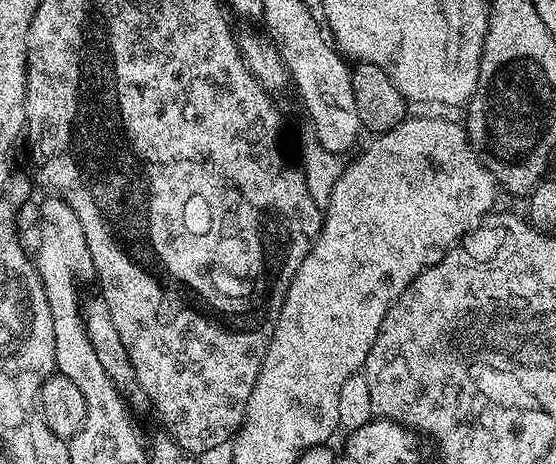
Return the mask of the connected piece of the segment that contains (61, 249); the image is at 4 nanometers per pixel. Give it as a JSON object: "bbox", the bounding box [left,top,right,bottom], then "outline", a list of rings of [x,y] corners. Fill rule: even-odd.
{"bbox":[35,199,124,421],"outline":[[[54,199],[41,209],[41,242],[35,252],[35,264],[47,291],[47,303],[51,307],[51,319],[55,327],[56,372],[71,379],[71,383],[83,391],[85,408],[93,413],[94,418],[114,421],[124,401],[121,392],[111,383],[107,371],[103,371],[103,363],[99,363],[95,347],[87,337],[81,318],[83,297],[77,294],[77,280],[94,276],[91,251],[87,247],[87,235],[83,235],[83,223],[79,223],[79,215],[75,215],[75,211],[71,211],[65,201]]]}

